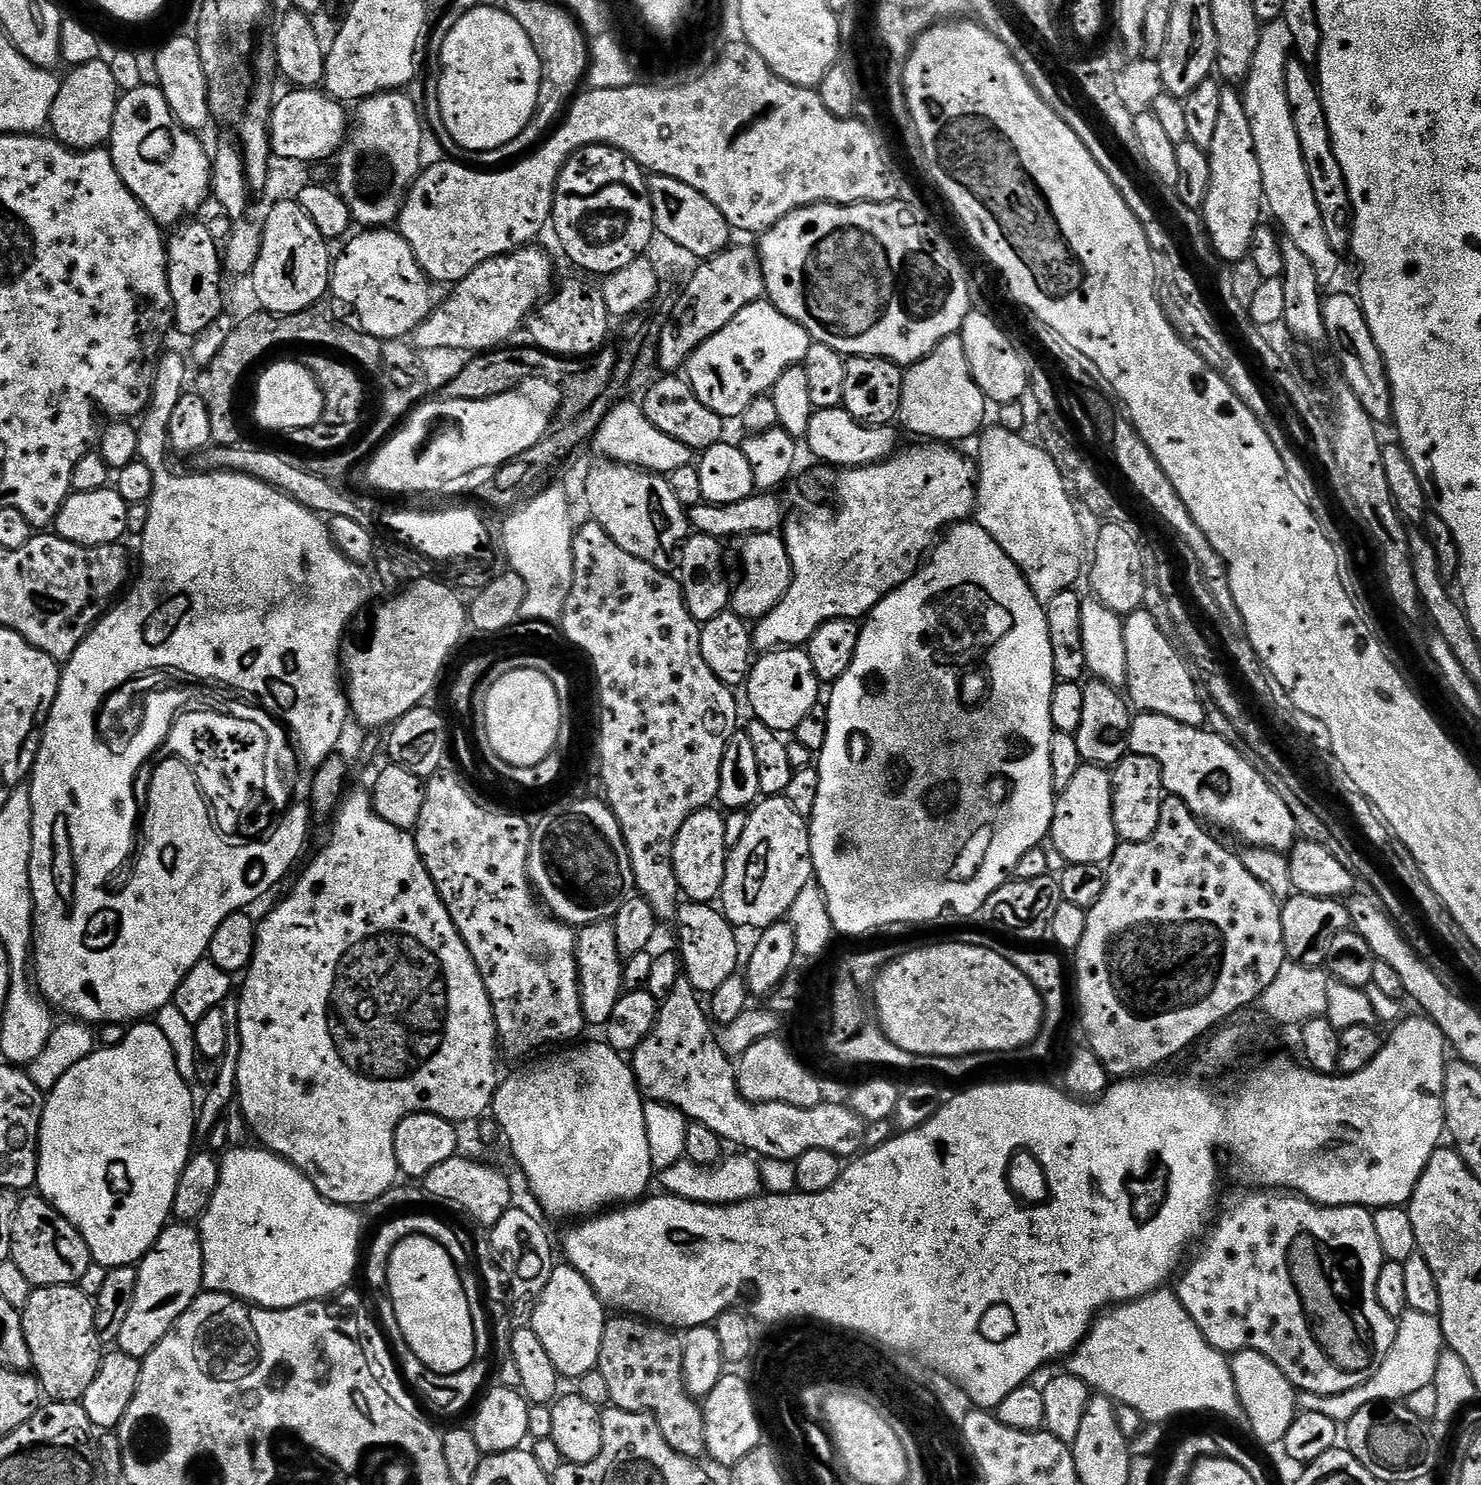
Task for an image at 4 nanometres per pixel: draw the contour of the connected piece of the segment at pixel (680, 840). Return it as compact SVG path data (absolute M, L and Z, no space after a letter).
M709 806L686 818L686 826L678 830L678 838L674 842L674 874L678 874L681 893L694 904L712 904L720 895L726 874L730 851L724 825L726 816L723 811L716 810Z

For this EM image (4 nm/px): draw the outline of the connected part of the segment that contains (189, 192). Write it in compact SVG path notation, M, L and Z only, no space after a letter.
M141 86L138 90L130 90L121 95L114 114L110 151L122 182L130 190L130 194L138 198L150 218L161 226L175 226L187 221L191 217L188 215L198 211L204 199L209 199L212 187L212 156L204 153L204 144L197 133L189 132L176 121L159 87L148 87Z

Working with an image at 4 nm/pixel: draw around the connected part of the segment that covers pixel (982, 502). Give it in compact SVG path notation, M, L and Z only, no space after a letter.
M988 426L983 429L979 437L981 440L974 520L991 534L994 542L1002 546L1002 550L1006 550L1008 557L1015 562L1020 573L1026 578L1032 593L1042 602L1047 602L1057 594L1069 591L1075 585L1072 583L1079 578L1080 571L1083 568L1085 571L1090 540L1089 537L1088 540L1084 537L1084 524L1076 513L1077 501L1070 491L1069 481L1062 469L1054 462L1047 447L1040 445L1039 448L1038 445L1023 440L1024 438L1019 432L1011 432L999 426Z

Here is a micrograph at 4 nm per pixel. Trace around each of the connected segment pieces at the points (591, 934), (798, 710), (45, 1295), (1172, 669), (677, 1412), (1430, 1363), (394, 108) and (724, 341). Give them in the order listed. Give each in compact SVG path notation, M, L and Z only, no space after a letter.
M600 920L597 924L583 925L576 933L576 961L582 994L582 1014L585 1025L607 1024L614 1006L618 1006L624 987L624 960L618 950L618 938L614 938L611 922Z
M785 646L763 653L748 673L747 688L751 715L781 734L795 733L802 718L822 700L822 685L814 674L814 662L810 662L807 651L800 646Z
M78 1286L33 1287L20 1321L26 1334L26 1346L30 1346L31 1371L49 1401L58 1404L83 1401L90 1382L94 1382L102 1359L102 1345L94 1326L95 1313L93 1297L82 1294Z
M1144 607L1127 613L1123 621L1128 674L1126 696L1131 707L1137 713L1153 712L1166 718L1174 718L1174 722L1182 722L1186 726L1205 727L1204 719L1208 716L1207 710L1204 709L1206 700L1202 695L1201 685L1181 649L1158 628L1153 615Z
M616 1314L613 1317L613 1320L611 1317L604 1322L598 1365L598 1371L610 1390L611 1407L648 1413L658 1422L662 1430L662 1438L666 1438L666 1442L670 1442L670 1446L678 1450L678 1454L693 1458L703 1457L707 1453L704 1409L698 1403L697 1397L688 1393L684 1381L683 1339L675 1331L631 1314Z
M1411 1310L1399 1317L1396 1325L1396 1337L1390 1354L1386 1354L1386 1362L1362 1386L1354 1390L1346 1390L1337 1396L1329 1396L1326 1400L1326 1411L1336 1423L1344 1426L1362 1406L1378 1404L1381 1402L1404 1402L1408 1396L1417 1393L1422 1387L1432 1386L1432 1380L1436 1377L1440 1356L1446 1350L1444 1331L1437 1317Z
M404 90L379 92L377 96L369 96L367 100L359 101L355 105L356 116L354 112L344 144L334 157L336 163L334 187L344 199L344 205L348 207L353 221L365 229L383 228L391 225L399 217L408 190L422 171L420 151L424 148L426 128L422 123L421 109L406 93Z
M761 298L738 310L718 334L706 338L706 342L694 350L686 365L686 379L694 394L698 394L714 414L738 418L754 398L771 393L785 370L803 365L806 350L810 350L813 343L802 325L786 318L786 314Z

